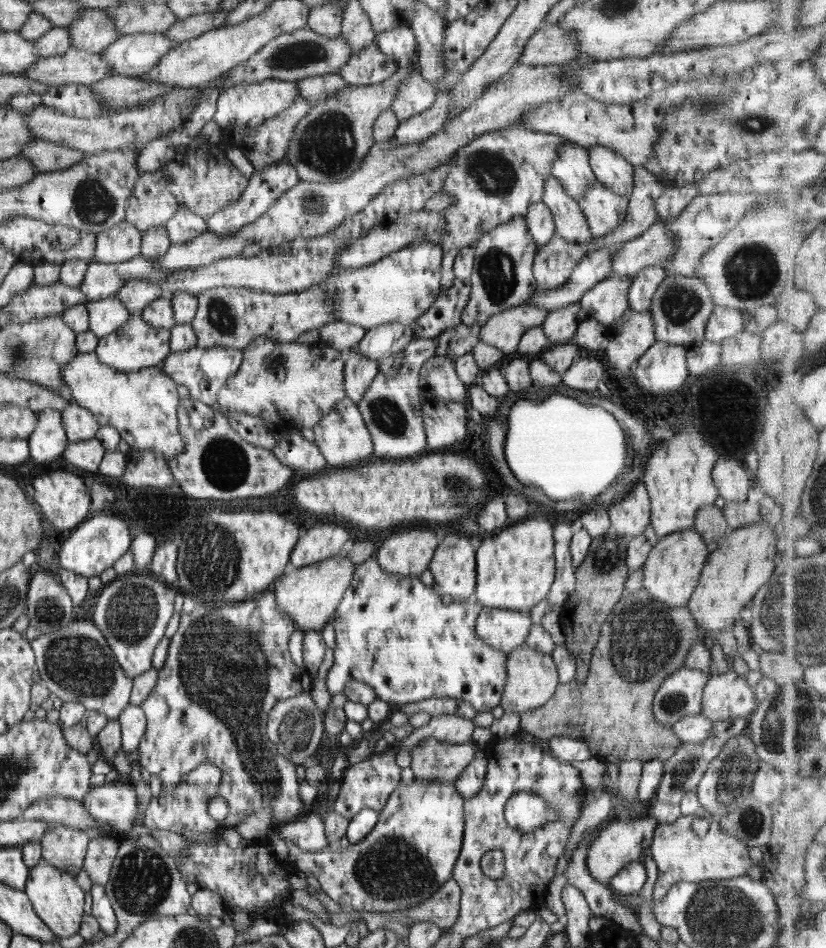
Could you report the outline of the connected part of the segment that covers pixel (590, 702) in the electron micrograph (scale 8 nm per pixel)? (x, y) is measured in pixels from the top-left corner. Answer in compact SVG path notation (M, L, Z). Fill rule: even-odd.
M645 589L634 594L624 594L615 605L601 627L589 662L587 679L559 684L548 702L520 715L520 728L543 742L559 735L578 738L589 746L591 757L602 762L616 765L630 760L638 760L643 764L652 760L664 762L676 752L681 740L670 726L662 724L654 716L653 700L662 681L683 666L690 647L703 641L703 637L687 606L670 608L650 597Z

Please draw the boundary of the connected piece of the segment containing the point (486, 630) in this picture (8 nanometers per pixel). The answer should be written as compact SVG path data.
M484 607L475 629L486 644L508 654L525 644L532 625L531 613Z

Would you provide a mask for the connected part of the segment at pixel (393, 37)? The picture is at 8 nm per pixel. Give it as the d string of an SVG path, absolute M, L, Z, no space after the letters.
M399 24L390 31L375 35L374 43L400 67L416 66L418 41L410 25Z

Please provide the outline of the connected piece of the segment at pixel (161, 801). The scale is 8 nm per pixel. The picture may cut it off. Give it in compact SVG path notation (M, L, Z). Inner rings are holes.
M206 761L201 762L198 767L193 768L188 774L187 777L185 778L185 781L182 781L181 783L177 784L177 787L173 791L164 791L160 793L160 796L152 797L150 799L150 803L148 804L148 808L146 808L145 814L144 814L144 819L141 821L141 824L143 824L144 827L142 828L143 834L148 834L148 832L151 832L151 830L169 830L170 832L175 832L176 834L186 834L186 832L192 832L192 834L202 834L202 832L216 832L219 830L219 825L222 825L222 831L223 832L225 826L223 824L219 824L217 821L212 819L212 817L208 814L207 811L207 802L209 801L210 798L217 796L217 790L219 789L219 782L221 781L221 772L218 767L215 767L214 764L212 763L207 763Z

